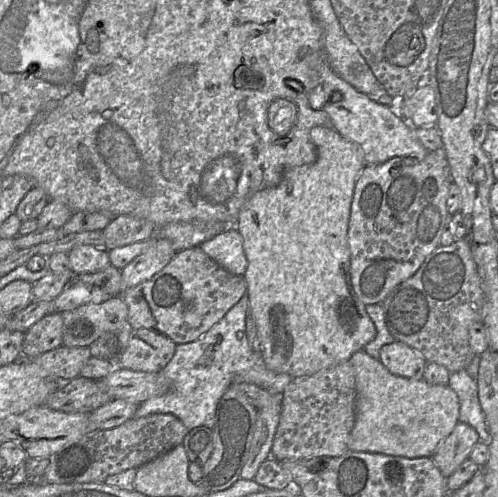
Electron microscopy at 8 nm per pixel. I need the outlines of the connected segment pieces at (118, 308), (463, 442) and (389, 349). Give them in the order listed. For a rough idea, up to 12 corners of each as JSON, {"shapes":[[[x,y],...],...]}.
{"shapes":[[[122,296],[61,313],[62,346],[88,347],[128,323]],[[458,421],[432,460],[446,479],[480,441]],[[404,342],[382,346],[392,374],[424,379],[426,360]]]}

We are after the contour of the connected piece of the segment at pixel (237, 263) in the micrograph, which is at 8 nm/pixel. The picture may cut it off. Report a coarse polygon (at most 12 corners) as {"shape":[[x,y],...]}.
{"shape":[[230,227],[200,248],[231,274],[244,276],[243,238]]}

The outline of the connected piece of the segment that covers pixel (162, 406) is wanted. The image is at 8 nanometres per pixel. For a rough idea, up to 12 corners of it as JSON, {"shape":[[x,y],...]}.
{"shape":[[247,291],[160,371],[169,390],[134,418],[172,414],[213,430],[233,383],[283,394],[246,335]]}

